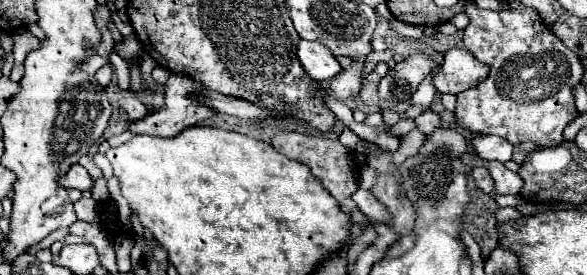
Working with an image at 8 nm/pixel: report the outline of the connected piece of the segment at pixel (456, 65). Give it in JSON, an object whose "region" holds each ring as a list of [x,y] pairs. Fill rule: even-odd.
{"region":[[[451,48],[445,52],[445,60],[437,74],[433,76],[433,86],[437,92],[459,94],[479,84],[479,80],[487,78],[487,64],[475,60],[469,50]]]}

